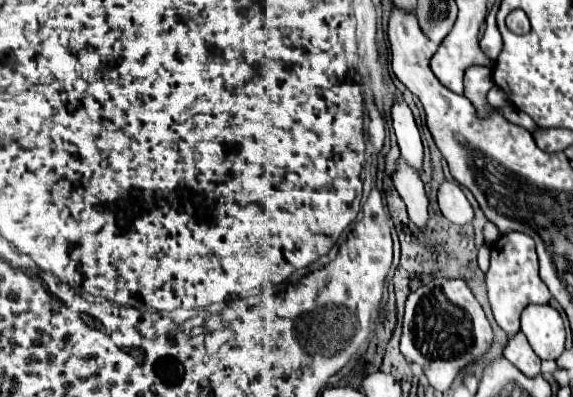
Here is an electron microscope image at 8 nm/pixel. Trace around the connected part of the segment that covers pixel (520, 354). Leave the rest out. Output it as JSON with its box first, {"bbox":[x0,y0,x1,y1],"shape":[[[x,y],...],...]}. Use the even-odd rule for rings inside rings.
{"bbox":[503,333,541,377],"shape":[[[517,333],[507,341],[503,355],[527,377],[537,377],[541,373],[541,359],[535,357],[535,351],[531,349],[531,345],[529,345],[527,337],[523,337],[523,333]]]}

